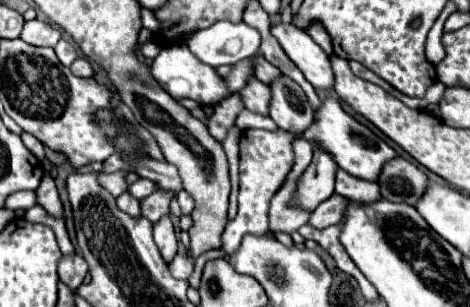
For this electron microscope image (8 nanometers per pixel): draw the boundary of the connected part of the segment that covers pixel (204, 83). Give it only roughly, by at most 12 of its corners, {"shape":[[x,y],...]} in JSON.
{"shape":[[169,45],[151,75],[173,99],[215,105],[225,81],[187,45]]}

